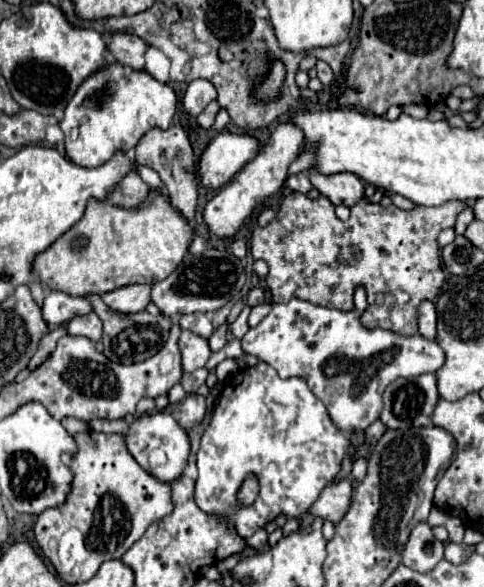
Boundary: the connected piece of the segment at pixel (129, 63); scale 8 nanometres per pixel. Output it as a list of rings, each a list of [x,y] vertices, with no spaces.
[[[113,34],[109,42],[111,54],[131,70],[147,70],[145,68],[145,40],[135,34]]]

